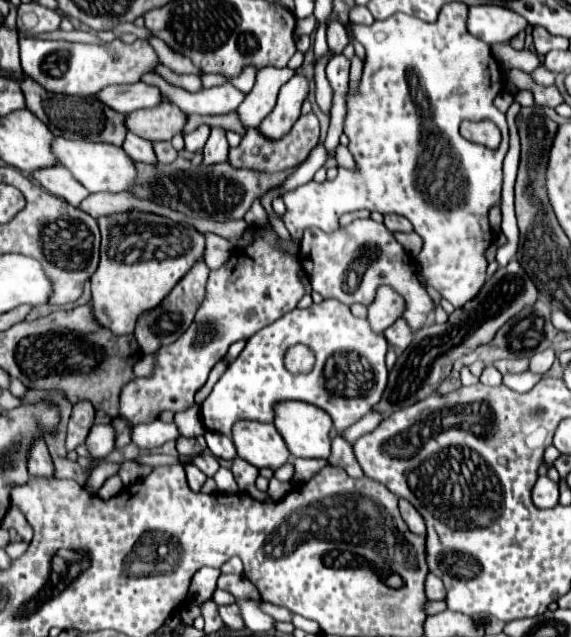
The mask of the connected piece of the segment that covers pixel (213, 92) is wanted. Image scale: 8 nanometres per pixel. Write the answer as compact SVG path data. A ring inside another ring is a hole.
M146 74L142 80L146 84L158 86L184 114L200 114L200 116L230 114L230 112L236 112L236 108L244 98L244 94L236 90L232 84L222 84L200 92L186 92L182 88L168 86L164 78L160 78L158 74Z

